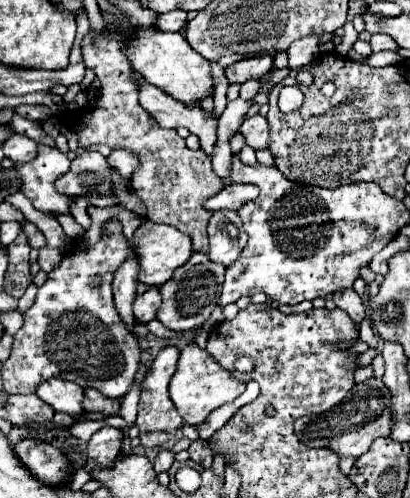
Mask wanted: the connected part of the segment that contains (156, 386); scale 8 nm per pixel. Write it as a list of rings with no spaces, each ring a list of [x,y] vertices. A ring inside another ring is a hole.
[[[175,346],[163,348],[157,354],[155,362],[151,364],[151,370],[143,382],[141,398],[139,398],[139,414],[135,420],[135,426],[139,428],[139,440],[143,446],[151,446],[151,448],[161,446],[163,442],[171,440],[175,436],[175,432],[183,426],[183,418],[179,418],[179,412],[171,404],[171,398],[167,392],[167,384],[169,384],[171,376],[175,374],[175,368],[177,368],[177,358],[179,358],[179,350]]]

